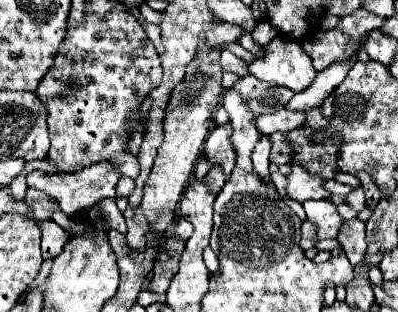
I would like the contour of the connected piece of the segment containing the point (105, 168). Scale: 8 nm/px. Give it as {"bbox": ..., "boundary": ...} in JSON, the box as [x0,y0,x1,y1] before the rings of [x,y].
{"bbox":[28,162,120,216],"boundary":[[[100,162],[100,164],[92,164],[82,172],[76,174],[46,174],[46,172],[32,172],[28,174],[28,186],[46,192],[48,196],[52,196],[64,214],[74,216],[84,208],[92,208],[96,202],[100,202],[102,198],[116,198],[116,182],[120,180],[120,172],[116,172],[118,168],[112,162]]]}

